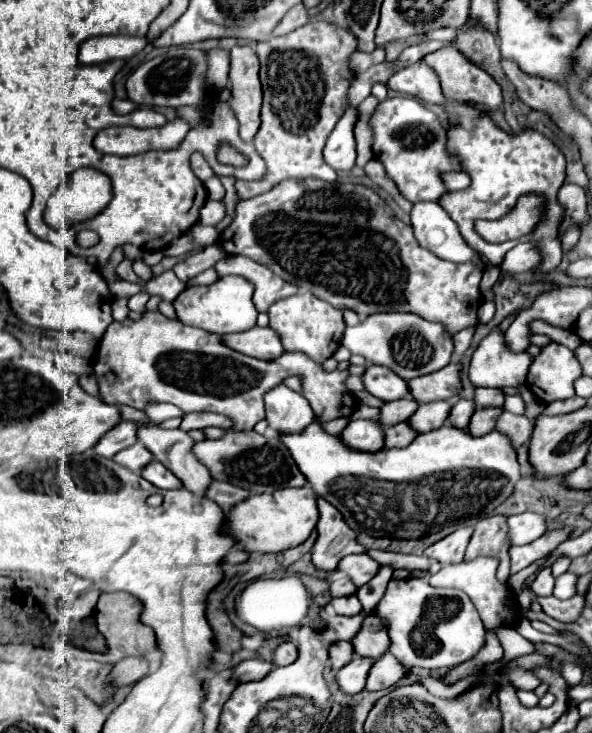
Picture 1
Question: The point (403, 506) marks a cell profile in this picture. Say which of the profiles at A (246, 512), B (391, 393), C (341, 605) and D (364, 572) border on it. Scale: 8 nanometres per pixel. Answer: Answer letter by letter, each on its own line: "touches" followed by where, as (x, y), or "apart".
A: touches (312, 489)
B: apart
C: apart
D: apart

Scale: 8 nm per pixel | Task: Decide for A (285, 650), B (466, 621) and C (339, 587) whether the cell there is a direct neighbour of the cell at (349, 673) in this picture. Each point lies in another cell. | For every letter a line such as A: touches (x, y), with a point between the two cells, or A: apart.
A: apart
B: apart
C: apart

